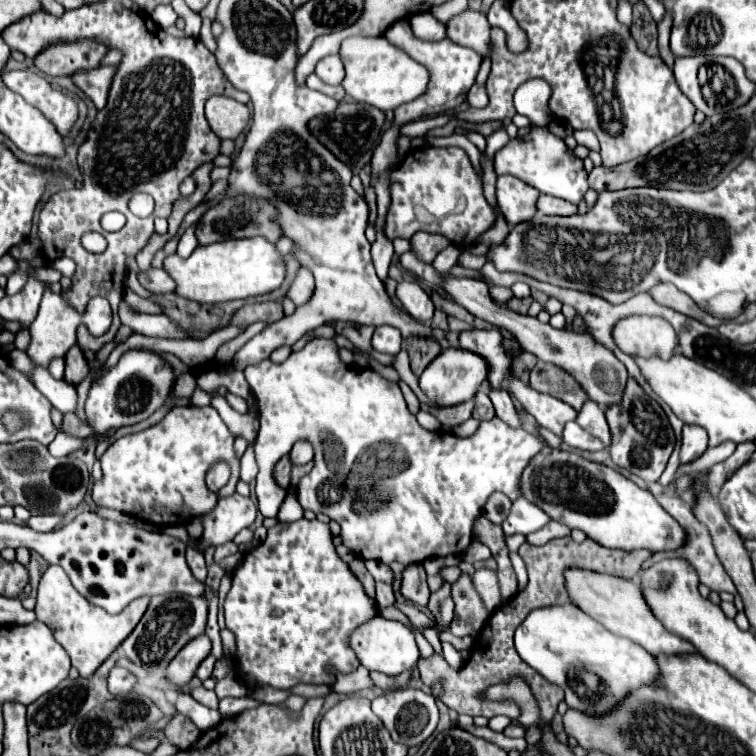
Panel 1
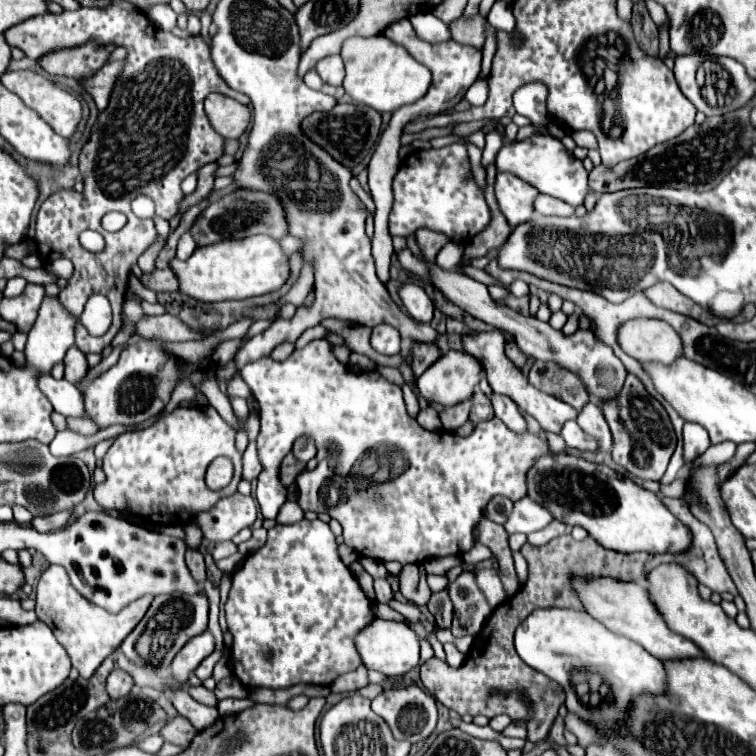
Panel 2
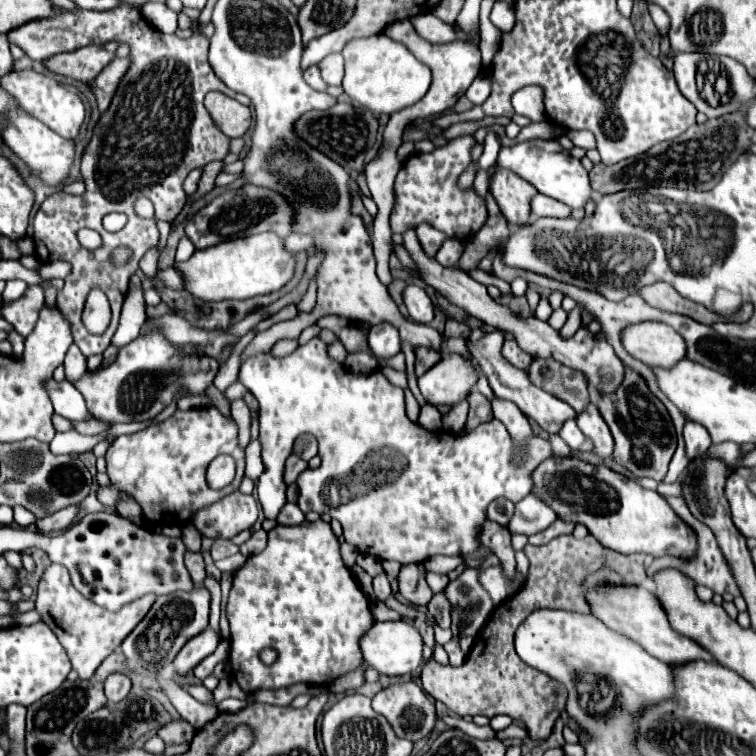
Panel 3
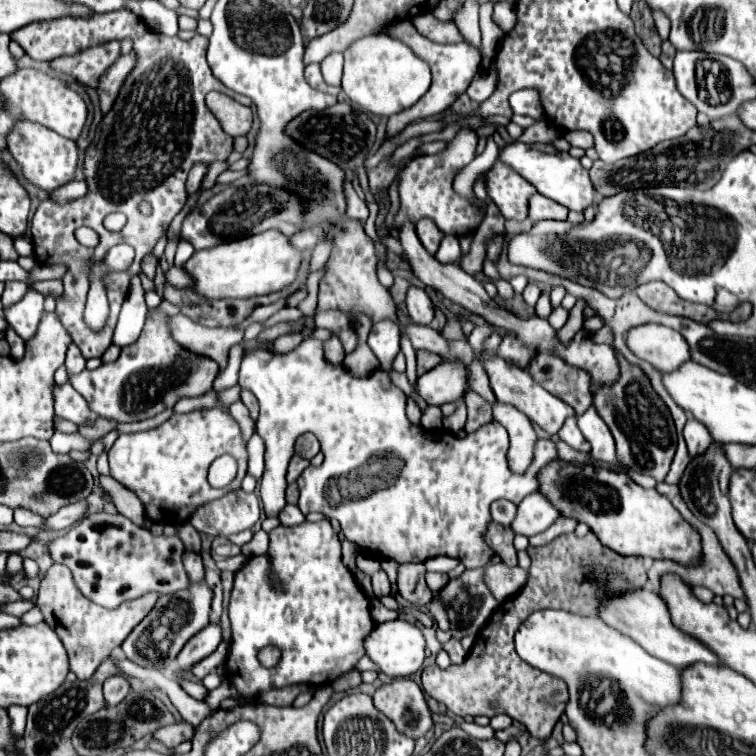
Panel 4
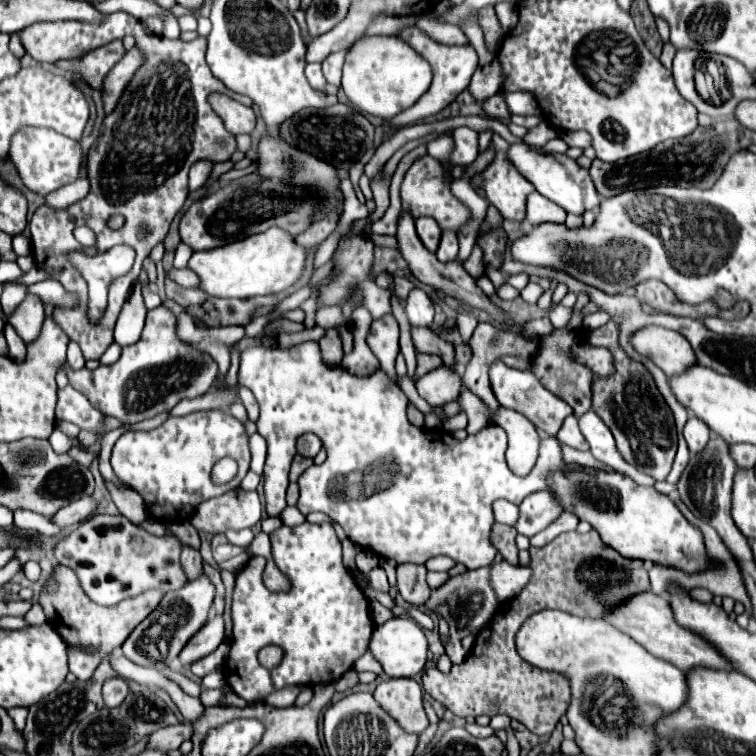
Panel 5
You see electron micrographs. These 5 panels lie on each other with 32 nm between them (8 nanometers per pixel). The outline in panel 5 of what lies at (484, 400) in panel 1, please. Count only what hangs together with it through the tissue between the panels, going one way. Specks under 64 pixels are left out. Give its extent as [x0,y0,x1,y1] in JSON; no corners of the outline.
[458,390,490,435]

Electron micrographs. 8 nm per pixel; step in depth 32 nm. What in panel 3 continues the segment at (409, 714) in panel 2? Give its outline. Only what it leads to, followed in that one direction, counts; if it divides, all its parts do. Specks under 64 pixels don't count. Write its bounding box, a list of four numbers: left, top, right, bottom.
[372,682,436,742]

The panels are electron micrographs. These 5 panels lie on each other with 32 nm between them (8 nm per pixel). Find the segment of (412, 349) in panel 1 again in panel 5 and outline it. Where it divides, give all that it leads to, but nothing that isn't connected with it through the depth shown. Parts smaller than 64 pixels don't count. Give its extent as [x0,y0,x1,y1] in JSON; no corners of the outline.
[416,352,442,378]

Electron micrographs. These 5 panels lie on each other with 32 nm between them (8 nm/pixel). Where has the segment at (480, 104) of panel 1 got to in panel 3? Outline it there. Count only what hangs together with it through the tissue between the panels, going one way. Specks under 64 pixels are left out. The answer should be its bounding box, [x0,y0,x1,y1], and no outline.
[466,74,490,106]

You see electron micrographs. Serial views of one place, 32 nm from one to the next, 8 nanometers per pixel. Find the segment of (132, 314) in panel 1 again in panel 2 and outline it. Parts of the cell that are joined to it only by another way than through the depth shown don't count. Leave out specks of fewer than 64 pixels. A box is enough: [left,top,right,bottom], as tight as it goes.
[134,314,204,342]

